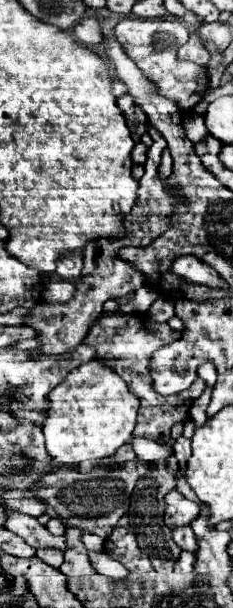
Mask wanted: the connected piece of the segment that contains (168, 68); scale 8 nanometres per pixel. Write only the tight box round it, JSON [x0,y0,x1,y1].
[114,19,208,111]

